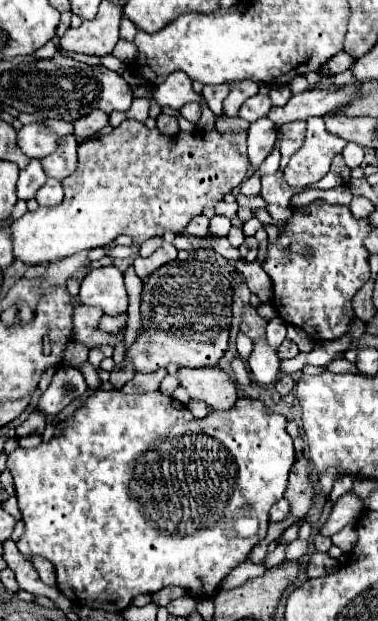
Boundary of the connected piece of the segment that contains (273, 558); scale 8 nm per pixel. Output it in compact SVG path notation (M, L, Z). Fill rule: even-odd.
M278 540L278 548L276 548L274 552L268 552L268 554L266 554L262 566L264 566L264 568L272 568L272 566L280 564L280 562L284 560L284 552L286 552L286 544L284 544L284 540Z

